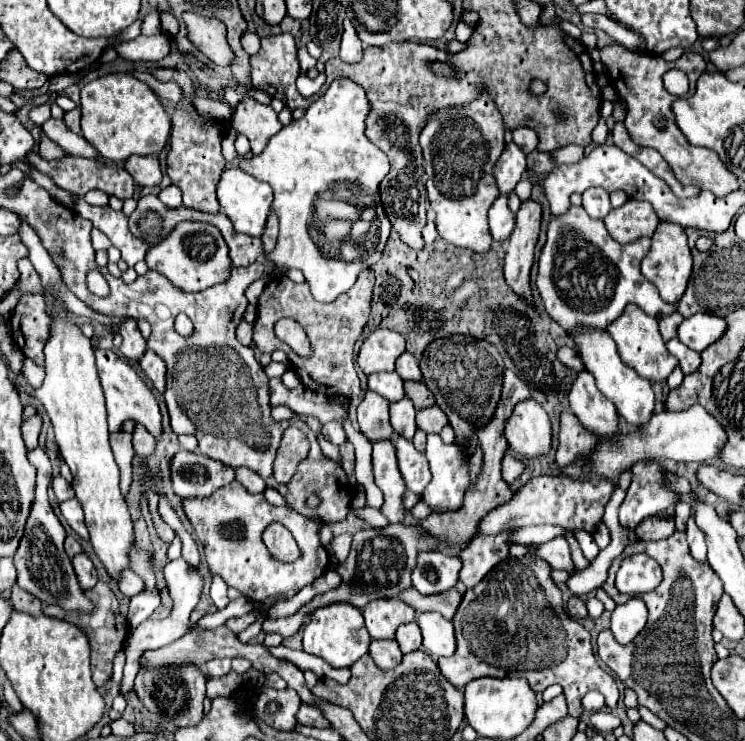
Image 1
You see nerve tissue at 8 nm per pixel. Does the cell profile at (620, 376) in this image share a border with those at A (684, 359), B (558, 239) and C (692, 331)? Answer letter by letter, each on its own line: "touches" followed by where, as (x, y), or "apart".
A: apart
B: touches (587, 327)
C: apart

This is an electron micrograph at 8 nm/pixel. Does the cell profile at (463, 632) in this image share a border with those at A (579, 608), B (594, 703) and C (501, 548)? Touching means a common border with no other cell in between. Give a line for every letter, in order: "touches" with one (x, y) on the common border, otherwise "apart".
A: touches (568, 614)
B: touches (591, 691)
C: touches (487, 573)

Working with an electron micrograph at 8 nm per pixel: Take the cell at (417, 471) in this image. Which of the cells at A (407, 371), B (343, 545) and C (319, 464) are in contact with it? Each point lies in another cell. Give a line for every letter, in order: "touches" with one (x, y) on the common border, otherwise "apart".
A: apart
B: apart
C: apart

